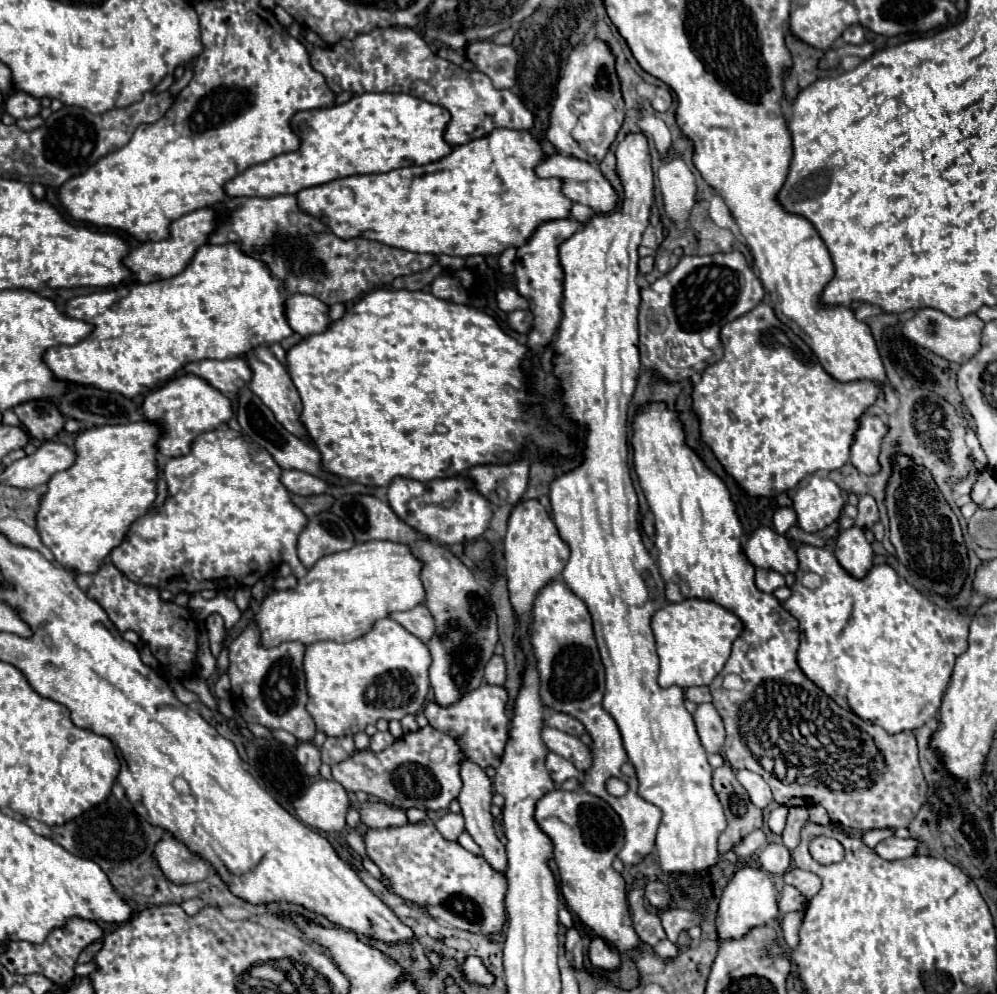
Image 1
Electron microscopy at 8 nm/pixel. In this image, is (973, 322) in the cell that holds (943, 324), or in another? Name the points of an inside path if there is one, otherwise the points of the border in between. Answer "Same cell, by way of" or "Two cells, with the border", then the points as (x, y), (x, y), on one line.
Same cell, by way of (958, 326)

